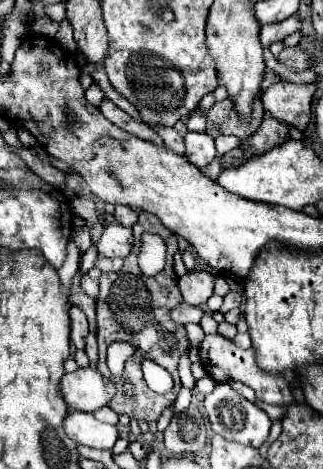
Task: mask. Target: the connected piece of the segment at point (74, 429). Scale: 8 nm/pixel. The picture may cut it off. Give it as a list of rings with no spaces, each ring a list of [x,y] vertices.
[[[74,411],[68,415],[64,419],[64,429],[74,443],[94,449],[112,449],[118,439],[118,429],[114,425],[100,423],[92,413],[84,411]]]

